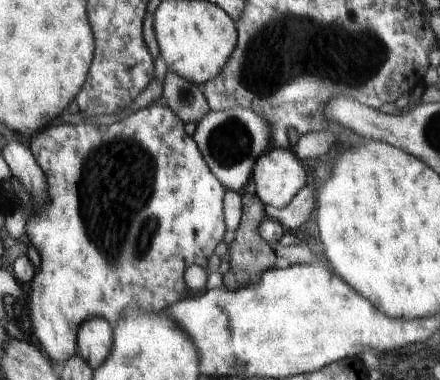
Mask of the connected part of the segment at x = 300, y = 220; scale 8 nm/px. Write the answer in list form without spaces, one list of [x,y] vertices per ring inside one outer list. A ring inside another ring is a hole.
[[[308,185],[286,207],[282,207],[282,209],[278,209],[278,207],[265,207],[265,209],[268,209],[267,216],[269,218],[278,221],[288,231],[295,233],[303,230],[314,208],[314,190]]]

